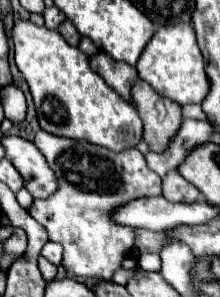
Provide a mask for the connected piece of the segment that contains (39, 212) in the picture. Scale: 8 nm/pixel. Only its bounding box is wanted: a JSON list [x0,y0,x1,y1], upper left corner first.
[28,132,160,280]

